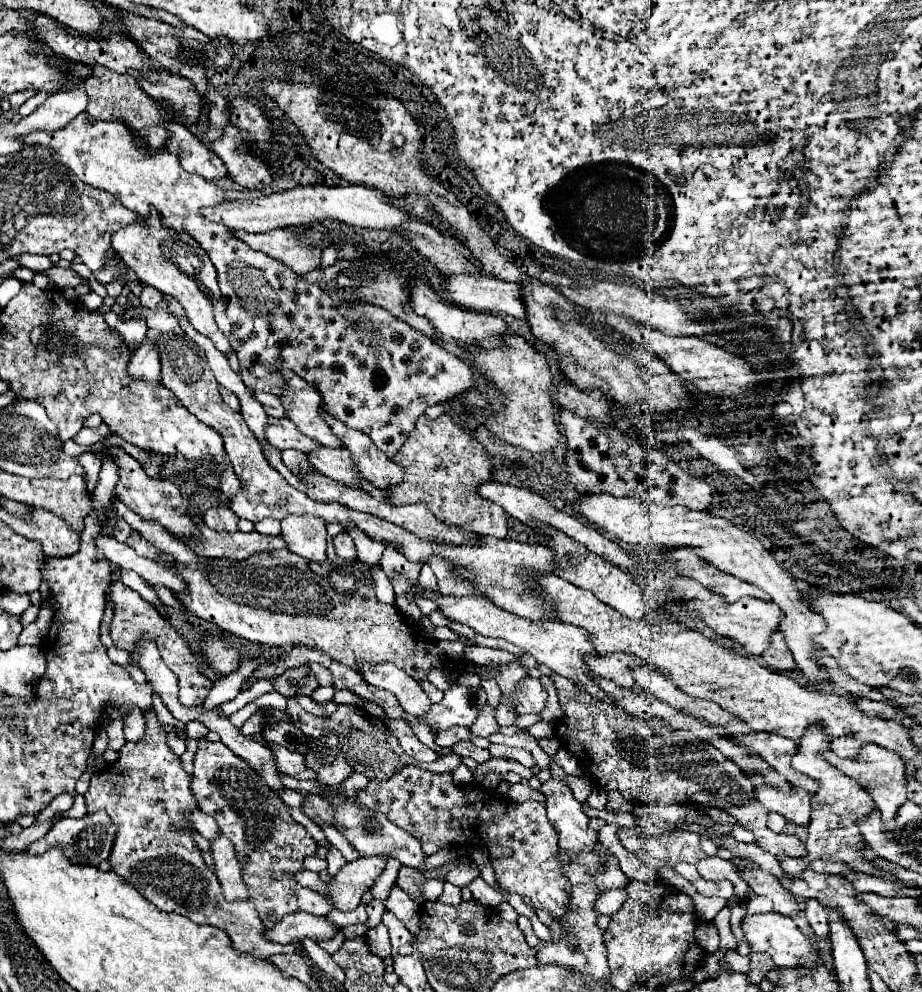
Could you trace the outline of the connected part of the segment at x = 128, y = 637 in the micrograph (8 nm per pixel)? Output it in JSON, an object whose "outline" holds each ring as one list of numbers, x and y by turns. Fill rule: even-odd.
{"outline":[[121,581,111,583,111,601,113,601,113,619,109,623,109,635,113,639,113,645,117,649,125,649,125,651,133,653,133,649,139,649,139,643,143,641,143,635,149,635,157,643,165,665,177,675,177,681,179,681,179,701,185,707,201,705,205,701,205,697,209,695,209,691,213,687,213,681,205,673,199,671,199,653,193,651,185,643,183,635,167,621,165,615,161,615,149,601,145,601,133,589,125,587]]}

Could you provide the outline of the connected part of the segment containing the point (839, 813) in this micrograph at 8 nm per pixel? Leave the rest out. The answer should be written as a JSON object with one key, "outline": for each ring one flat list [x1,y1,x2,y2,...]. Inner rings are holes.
{"outline":[[817,723,809,725,805,729,805,735,799,739,799,747,797,747,797,753,793,755,791,767,795,771,815,779,819,783,819,789,815,793,811,793,813,813,811,813,811,823,809,823,807,855,799,857,799,859,779,857,779,863,785,871,785,875,791,879,797,879,805,869,809,869,809,865,815,859,829,859,829,861,841,861,859,873,869,873,869,875,875,875,889,883,901,883,901,881,893,881,893,877,885,877,885,873,877,873,877,869,873,869,873,861,865,859,867,845,861,837,859,825,861,825,861,821,865,821,865,817,869,817,875,811,875,803,871,801,869,793,865,793,865,789,861,789,861,785,857,785,851,777,843,775,837,767,833,767,827,759,823,759,829,753,831,753,831,737,825,733,825,729,821,725,817,725]]}

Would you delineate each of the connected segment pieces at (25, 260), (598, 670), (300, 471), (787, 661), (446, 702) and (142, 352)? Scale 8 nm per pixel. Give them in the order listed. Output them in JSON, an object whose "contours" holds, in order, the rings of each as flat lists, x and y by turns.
{"contours":[[[19,255,19,257,15,257,15,259,21,263,21,267,29,267,29,269,33,269,33,271,47,271,47,269,55,267,53,261,51,261,49,257,39,257,39,255]],[[625,653,587,657,587,665,595,675,609,679,609,681,617,683,619,687,625,687,625,689,641,689,633,677,631,666,639,667,645,664,645,661,632,655,625,655]],[[285,449,281,451,281,459,295,475,301,477,308,472,315,471,315,468,306,461,306,456,303,452,295,449]],[[776,631,771,641,771,649,763,653,765,663,769,667,777,669,777,671,791,671,791,669,795,669,795,661,793,661,793,655,785,644,784,634,781,631]],[[453,685,445,691,443,701,431,705,429,713,425,713,425,717,419,717,419,721,425,723,431,731,445,731,453,725,471,727,485,703,487,697,483,689]],[[143,341,141,347,133,351,133,357,129,361,129,377,149,381,151,385,161,383,161,365,153,343]]]}

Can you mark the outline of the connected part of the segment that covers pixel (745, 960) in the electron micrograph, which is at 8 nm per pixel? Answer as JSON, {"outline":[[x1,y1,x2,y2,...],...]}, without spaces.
{"outline":[[727,951,725,961,729,963,731,971,739,971,739,973,747,973,749,971,749,957,743,957,743,955,737,955,733,951]]}

